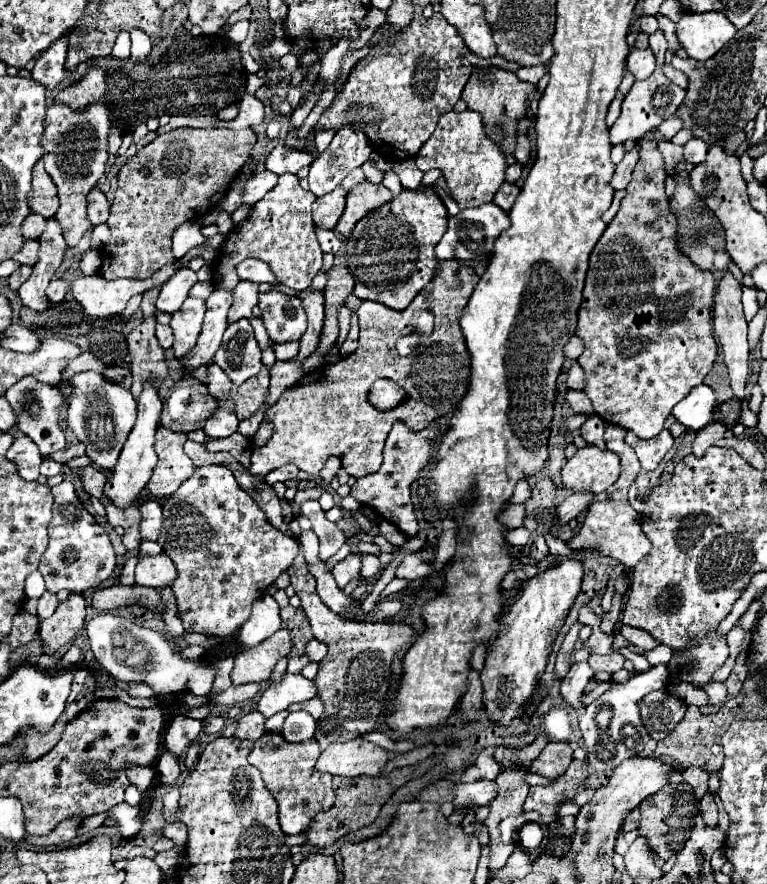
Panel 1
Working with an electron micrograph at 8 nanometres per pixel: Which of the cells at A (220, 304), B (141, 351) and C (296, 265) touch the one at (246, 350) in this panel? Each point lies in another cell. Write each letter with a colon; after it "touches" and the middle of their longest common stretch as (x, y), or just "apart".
A: touches (221, 342)
B: apart
C: apart

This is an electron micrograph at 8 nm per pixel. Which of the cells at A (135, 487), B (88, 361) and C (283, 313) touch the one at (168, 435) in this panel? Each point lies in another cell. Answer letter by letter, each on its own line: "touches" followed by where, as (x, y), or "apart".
A: touches (156, 456)
B: apart
C: apart

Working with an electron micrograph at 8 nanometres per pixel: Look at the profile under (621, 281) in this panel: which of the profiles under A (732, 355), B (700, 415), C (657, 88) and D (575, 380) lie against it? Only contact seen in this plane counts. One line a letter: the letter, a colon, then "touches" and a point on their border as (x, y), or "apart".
A: touches (711, 315)
B: touches (686, 394)
C: touches (645, 133)
D: touches (583, 374)

